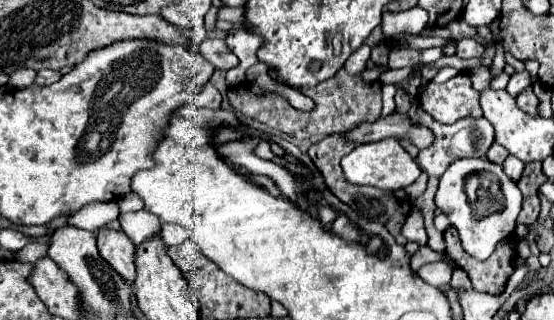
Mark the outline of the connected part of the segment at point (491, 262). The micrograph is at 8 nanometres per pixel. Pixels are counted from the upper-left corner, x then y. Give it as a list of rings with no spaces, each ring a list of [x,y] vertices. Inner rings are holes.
[[[448,227],[444,231],[444,241],[446,241],[444,253],[456,263],[456,267],[468,273],[476,291],[492,295],[500,295],[504,291],[508,277],[516,269],[518,255],[514,237],[504,239],[488,261],[476,261],[474,257],[466,255],[466,251],[462,251],[462,245],[458,243],[458,231],[454,231],[454,227]]]

